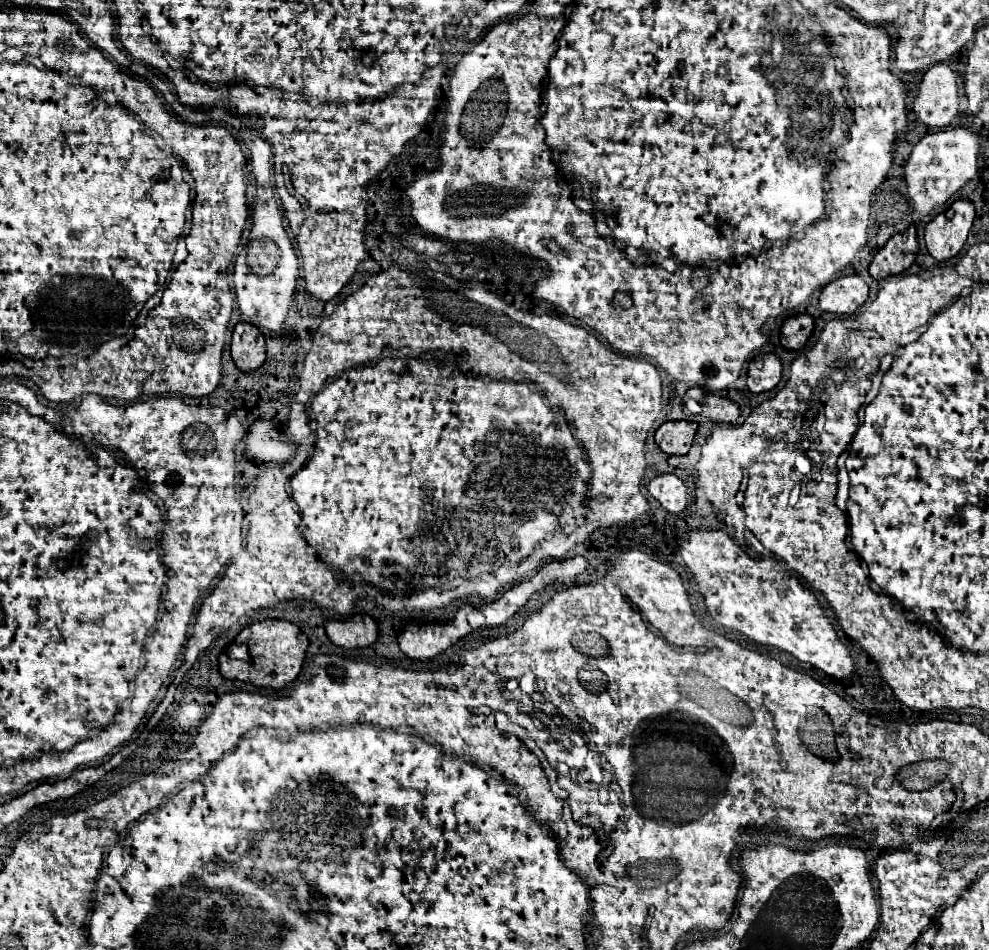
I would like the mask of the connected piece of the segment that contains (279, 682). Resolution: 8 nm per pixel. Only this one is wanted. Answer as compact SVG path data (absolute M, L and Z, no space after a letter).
M265 619L265 621L259 621L259 623L245 627L237 635L237 643L249 645L249 653L253 657L253 663L233 661L227 655L221 655L219 657L219 673L227 679L251 681L255 685L273 687L273 689L285 687L287 683L291 683L299 675L307 645L309 645L307 637L303 635L303 631L297 625L293 625L289 621L281 621L281 619Z

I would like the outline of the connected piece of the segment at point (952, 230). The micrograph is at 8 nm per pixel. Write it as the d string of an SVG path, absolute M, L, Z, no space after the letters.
M959 199L947 211L929 221L925 225L925 245L931 257L935 257L937 261L947 261L955 257L967 241L973 219L973 203L967 199Z

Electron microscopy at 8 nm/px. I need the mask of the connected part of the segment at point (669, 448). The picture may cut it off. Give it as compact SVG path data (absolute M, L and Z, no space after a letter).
M667 421L655 431L655 443L667 455L685 455L697 431L695 421Z

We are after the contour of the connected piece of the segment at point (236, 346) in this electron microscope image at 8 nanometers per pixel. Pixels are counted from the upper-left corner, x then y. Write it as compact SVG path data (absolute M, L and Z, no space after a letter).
M239 323L233 331L231 341L231 357L239 371L251 373L259 369L265 361L265 337L255 325Z

